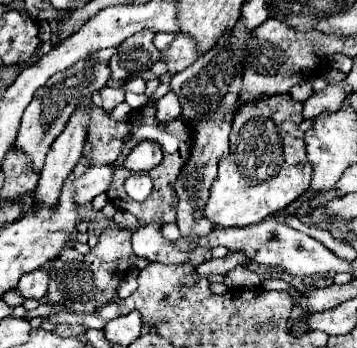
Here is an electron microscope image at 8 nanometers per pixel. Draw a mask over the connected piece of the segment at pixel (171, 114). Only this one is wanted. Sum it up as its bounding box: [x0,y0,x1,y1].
[156,93,180,123]

